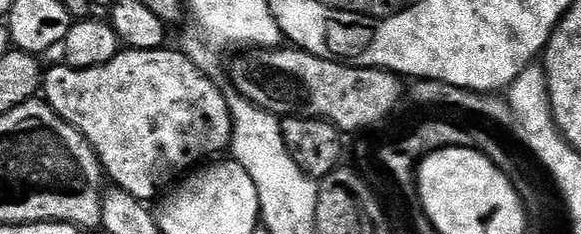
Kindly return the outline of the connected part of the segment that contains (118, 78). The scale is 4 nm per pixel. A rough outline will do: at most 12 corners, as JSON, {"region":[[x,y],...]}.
{"region":[[180,50],[58,64],[41,94],[118,189],[154,203],[231,144]]}

